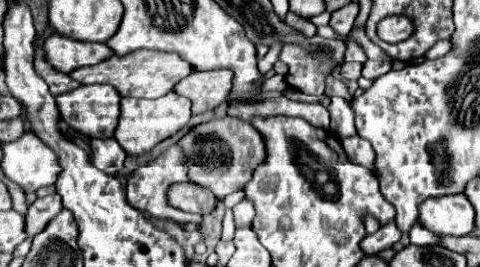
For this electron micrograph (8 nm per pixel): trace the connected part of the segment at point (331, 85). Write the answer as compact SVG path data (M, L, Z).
M332 75L327 76L325 94L329 97L340 96L344 98L350 105L353 100L353 95L350 94L346 84Z

